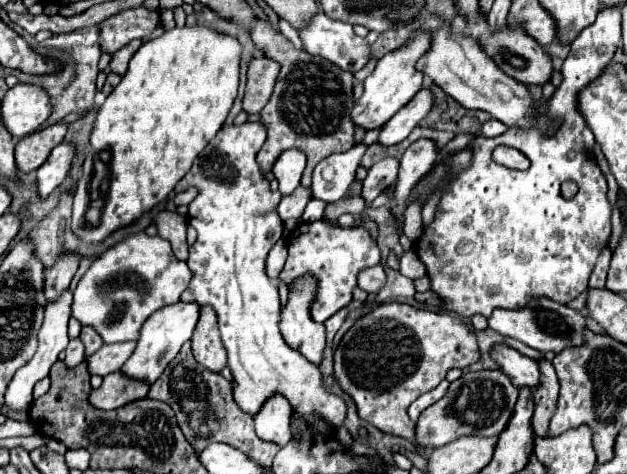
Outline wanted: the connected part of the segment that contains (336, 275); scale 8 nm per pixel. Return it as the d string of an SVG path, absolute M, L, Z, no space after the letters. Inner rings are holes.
M301 222L293 230L289 244L289 258L281 272L281 280L291 286L301 274L315 274L319 280L317 300L311 306L311 316L315 322L325 322L335 312L345 308L353 300L353 290L357 288L357 274L365 268L377 266L381 262L379 248L365 228L341 228L329 222Z

